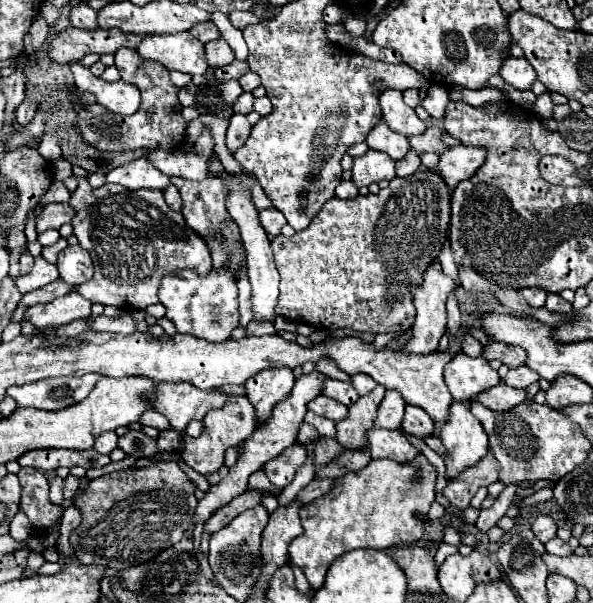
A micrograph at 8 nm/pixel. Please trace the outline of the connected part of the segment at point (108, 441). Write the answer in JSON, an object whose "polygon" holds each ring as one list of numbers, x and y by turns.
{"polygon":[[108,431,108,433,104,433,104,435,100,435,100,437,96,439,94,449,96,449,98,453,102,453,102,455,110,455,110,453,116,449,116,445,118,445,116,433,114,433,114,431]]}

